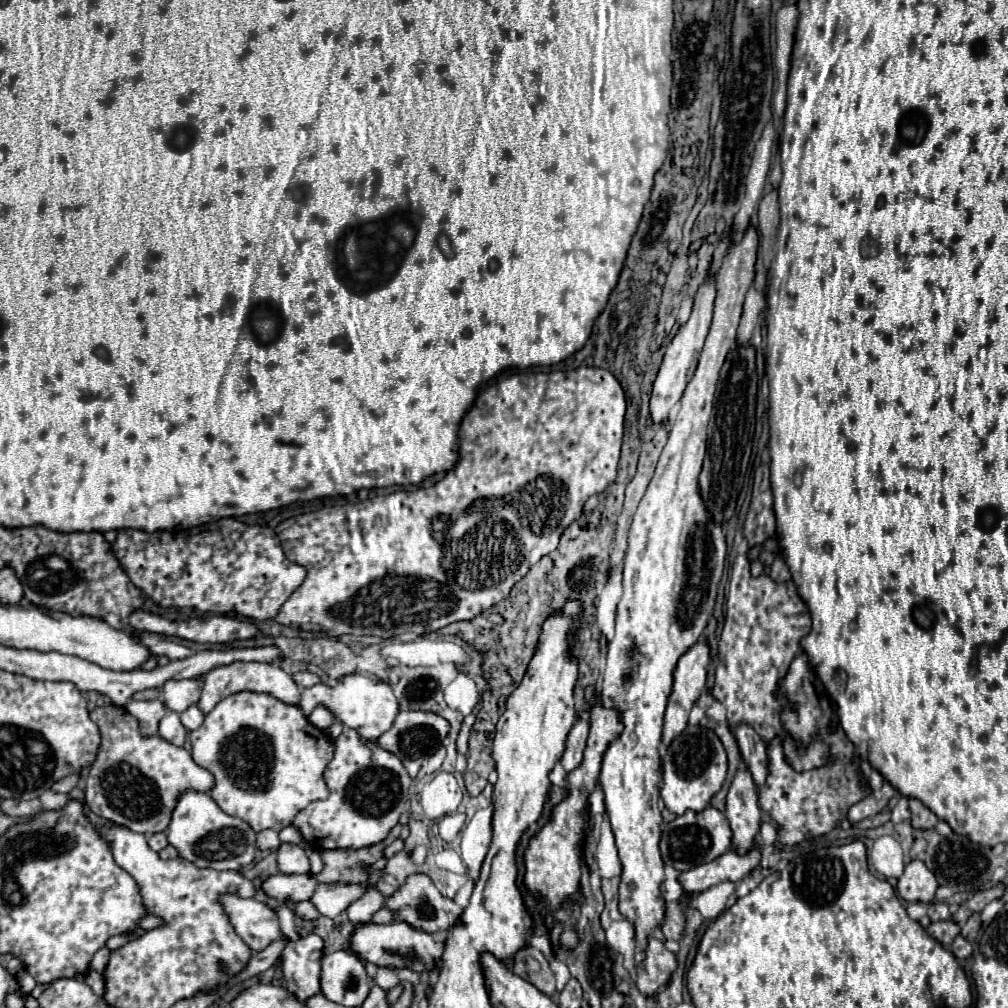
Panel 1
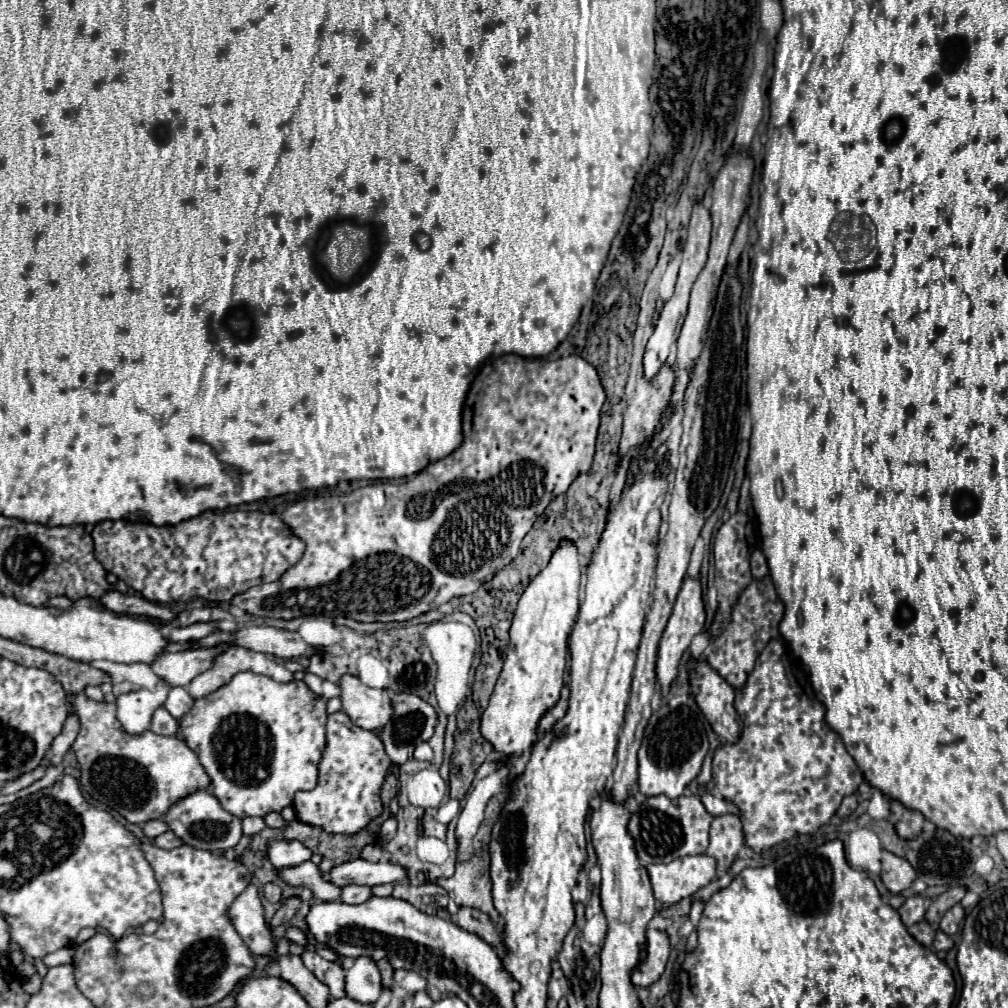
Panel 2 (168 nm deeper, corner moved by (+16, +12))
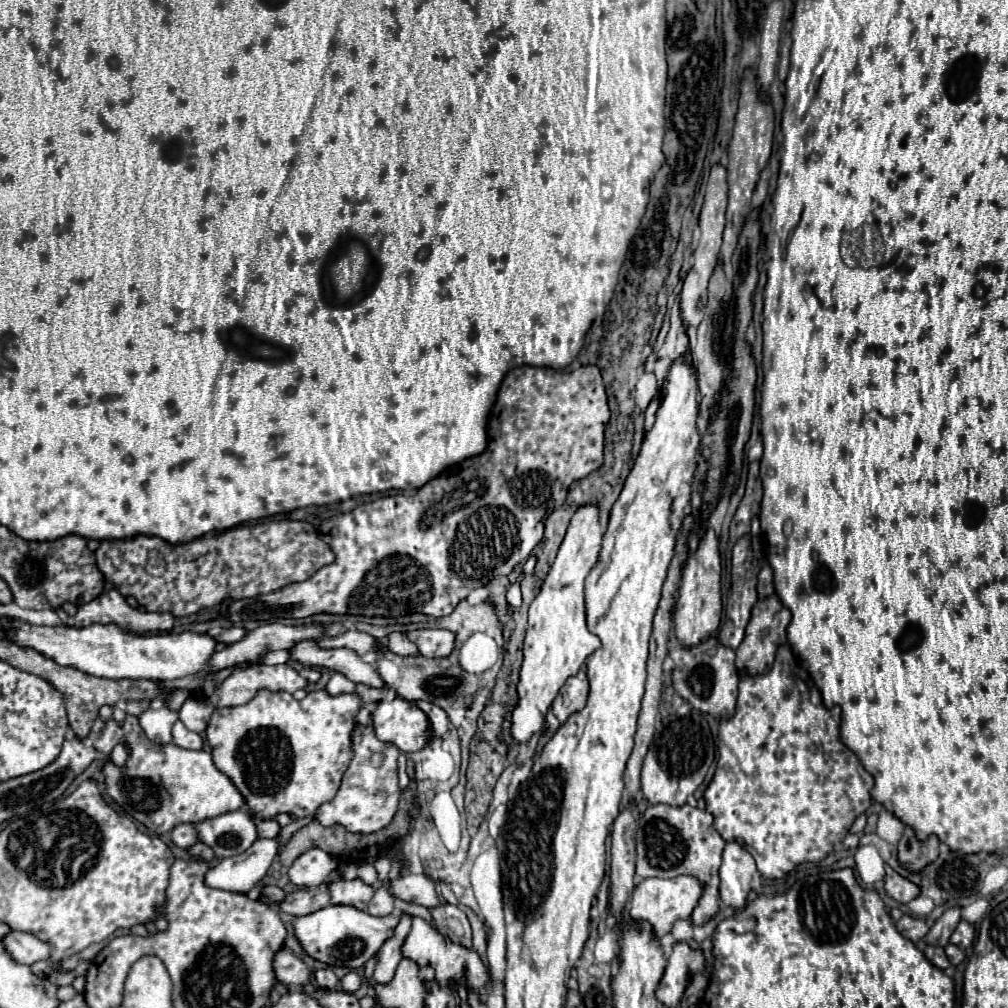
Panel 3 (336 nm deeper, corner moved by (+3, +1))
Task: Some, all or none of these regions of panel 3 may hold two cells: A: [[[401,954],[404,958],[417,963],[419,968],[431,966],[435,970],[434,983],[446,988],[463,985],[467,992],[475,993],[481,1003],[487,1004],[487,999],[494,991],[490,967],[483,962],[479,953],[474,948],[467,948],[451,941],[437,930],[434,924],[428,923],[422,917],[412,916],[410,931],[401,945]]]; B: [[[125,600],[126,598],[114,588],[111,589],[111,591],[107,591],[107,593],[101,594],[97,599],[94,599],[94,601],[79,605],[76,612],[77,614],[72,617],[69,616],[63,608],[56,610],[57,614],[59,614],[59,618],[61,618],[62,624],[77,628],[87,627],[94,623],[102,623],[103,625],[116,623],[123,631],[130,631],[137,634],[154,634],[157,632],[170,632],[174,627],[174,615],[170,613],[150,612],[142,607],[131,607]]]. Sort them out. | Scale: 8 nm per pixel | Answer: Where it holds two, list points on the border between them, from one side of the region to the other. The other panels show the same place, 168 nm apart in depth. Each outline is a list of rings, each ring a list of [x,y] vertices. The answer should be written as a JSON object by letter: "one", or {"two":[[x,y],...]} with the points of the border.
{"A":"one","B":"one"}

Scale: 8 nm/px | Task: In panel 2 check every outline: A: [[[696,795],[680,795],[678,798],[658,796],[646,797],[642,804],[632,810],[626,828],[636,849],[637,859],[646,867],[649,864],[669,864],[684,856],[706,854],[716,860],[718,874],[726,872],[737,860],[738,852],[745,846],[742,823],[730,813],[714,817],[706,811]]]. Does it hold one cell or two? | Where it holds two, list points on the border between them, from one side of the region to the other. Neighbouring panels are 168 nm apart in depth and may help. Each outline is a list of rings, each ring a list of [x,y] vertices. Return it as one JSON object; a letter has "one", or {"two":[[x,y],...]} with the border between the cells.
{"A":{"two":[[714,817],[709,825],[708,844],[705,852]]}}

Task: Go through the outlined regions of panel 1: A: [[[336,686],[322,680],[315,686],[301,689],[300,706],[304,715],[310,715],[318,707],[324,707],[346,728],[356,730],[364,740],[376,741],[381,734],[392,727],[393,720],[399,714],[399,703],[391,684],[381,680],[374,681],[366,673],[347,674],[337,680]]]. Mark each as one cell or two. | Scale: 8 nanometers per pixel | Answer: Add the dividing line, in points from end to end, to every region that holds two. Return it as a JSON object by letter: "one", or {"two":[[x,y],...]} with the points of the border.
{"A":"one"}

